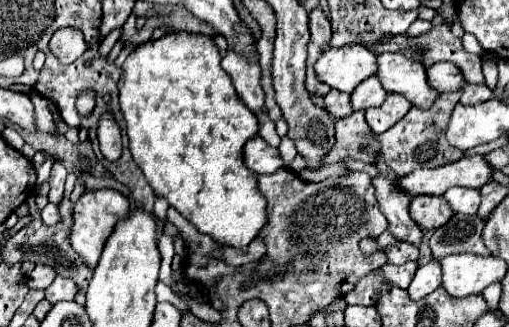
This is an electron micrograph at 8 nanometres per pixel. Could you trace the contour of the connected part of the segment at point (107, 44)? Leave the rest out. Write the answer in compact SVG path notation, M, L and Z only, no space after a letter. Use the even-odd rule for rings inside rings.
M121 27L117 29L117 33L109 33L101 43L99 43L99 55L105 59L107 55L109 55L109 51L113 49L113 45L117 43L117 39L119 39L119 35L121 35Z

